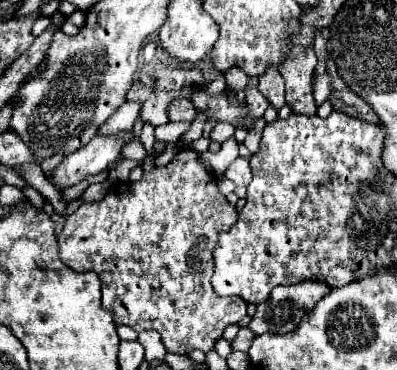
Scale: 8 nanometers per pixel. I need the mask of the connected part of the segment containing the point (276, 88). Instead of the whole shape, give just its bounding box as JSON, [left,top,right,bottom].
[259,66,285,110]

